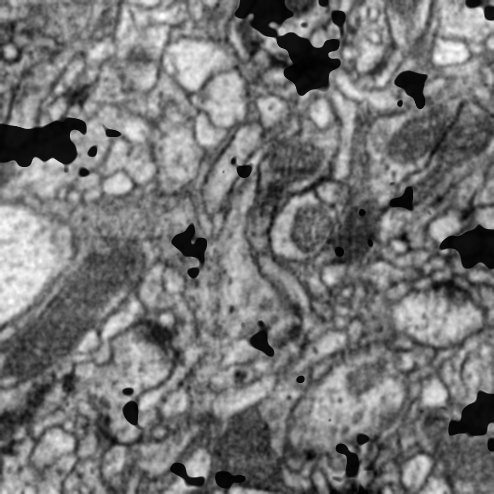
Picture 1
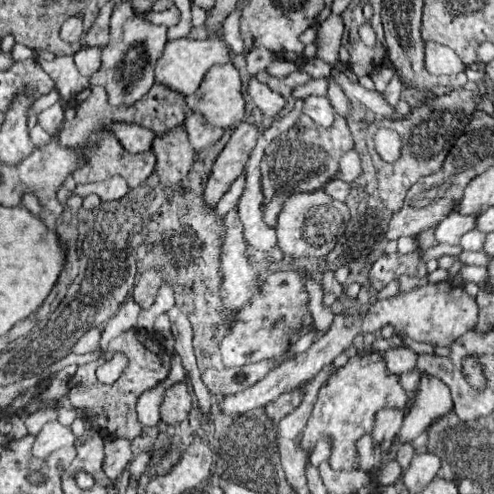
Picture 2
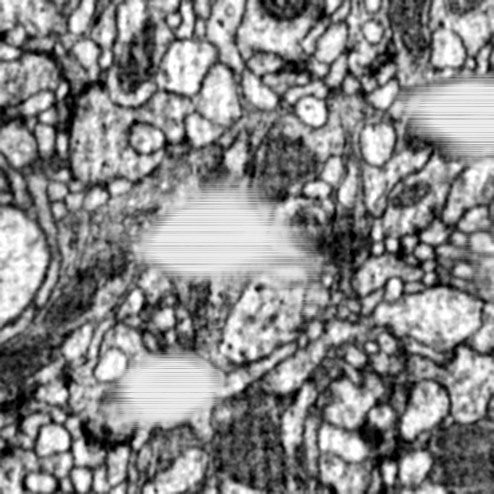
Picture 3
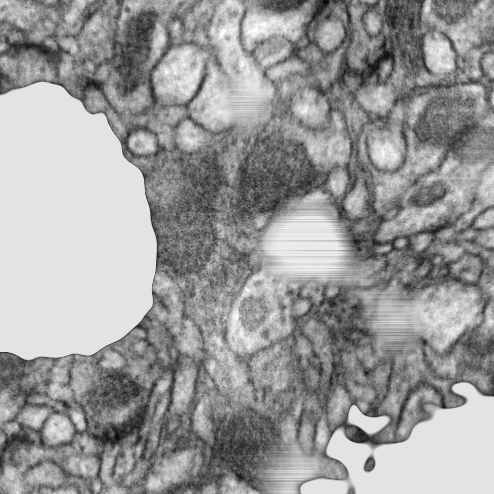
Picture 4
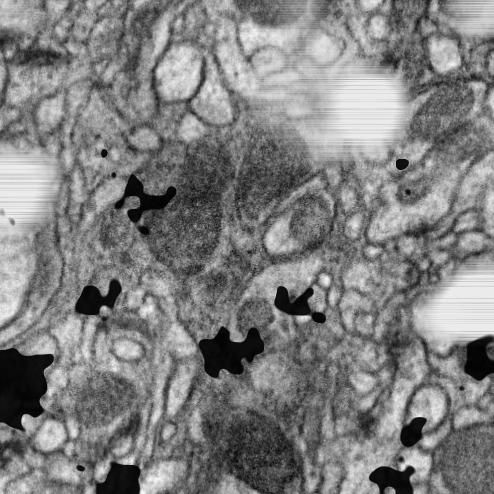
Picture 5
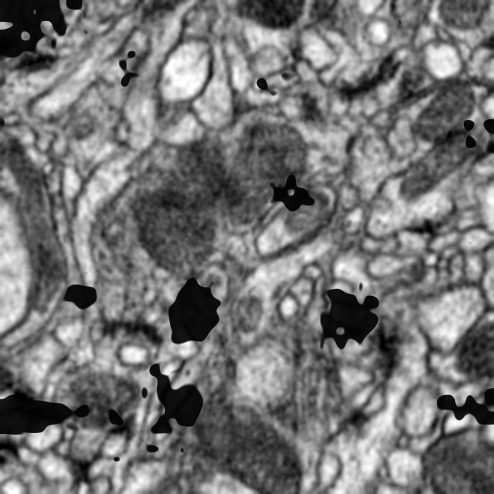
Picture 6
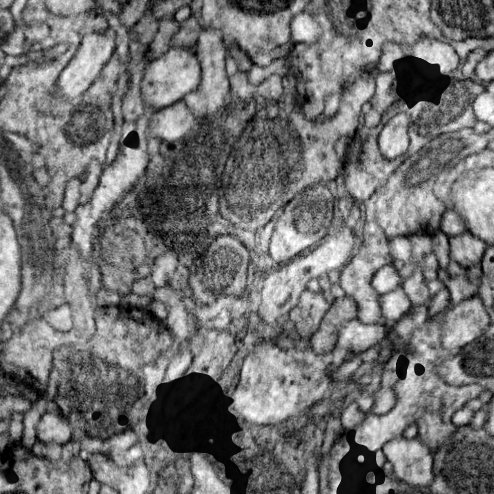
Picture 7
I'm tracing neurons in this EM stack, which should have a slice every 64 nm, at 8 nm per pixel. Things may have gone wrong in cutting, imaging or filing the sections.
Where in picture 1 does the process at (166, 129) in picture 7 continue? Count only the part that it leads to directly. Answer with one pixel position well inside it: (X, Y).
(210, 138)

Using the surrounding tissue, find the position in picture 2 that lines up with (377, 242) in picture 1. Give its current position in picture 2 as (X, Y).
(388, 240)

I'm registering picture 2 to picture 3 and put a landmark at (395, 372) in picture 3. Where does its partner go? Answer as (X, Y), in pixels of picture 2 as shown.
(396, 371)

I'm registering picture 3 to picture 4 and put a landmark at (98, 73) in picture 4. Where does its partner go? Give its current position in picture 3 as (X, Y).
(104, 75)

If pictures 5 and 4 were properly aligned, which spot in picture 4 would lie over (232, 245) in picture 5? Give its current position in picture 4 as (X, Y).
(230, 247)

